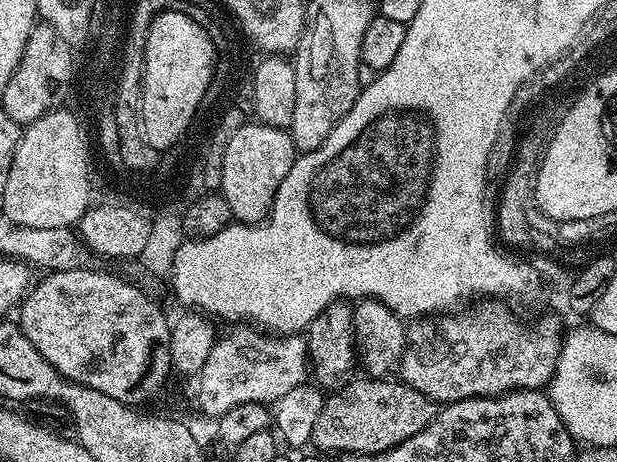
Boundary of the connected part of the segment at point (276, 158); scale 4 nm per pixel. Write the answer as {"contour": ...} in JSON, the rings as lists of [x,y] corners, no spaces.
{"contour":[[[245,121],[225,145],[223,165],[219,169],[218,190],[229,201],[232,220],[259,223],[271,212],[271,202],[285,181],[285,173],[295,164],[297,152],[290,130],[258,121]]]}

